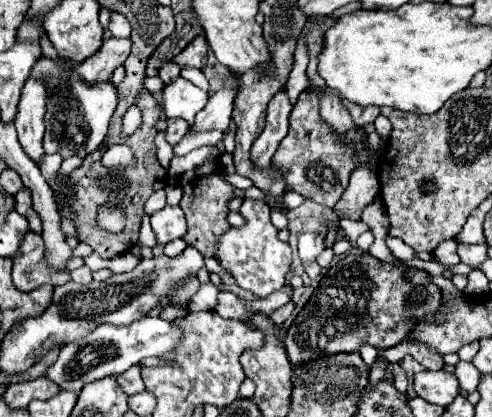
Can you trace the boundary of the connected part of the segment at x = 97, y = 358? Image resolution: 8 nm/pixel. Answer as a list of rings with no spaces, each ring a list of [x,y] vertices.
[[[144,316],[128,326],[100,324],[88,336],[64,344],[60,348],[58,360],[44,372],[44,378],[54,382],[60,390],[78,394],[88,382],[94,382],[106,376],[118,376],[126,372],[130,366],[138,364],[142,358],[166,354],[168,350],[172,350],[172,346],[176,346],[176,342],[180,342],[180,330],[176,330],[172,322],[162,320],[158,316],[154,318]]]

